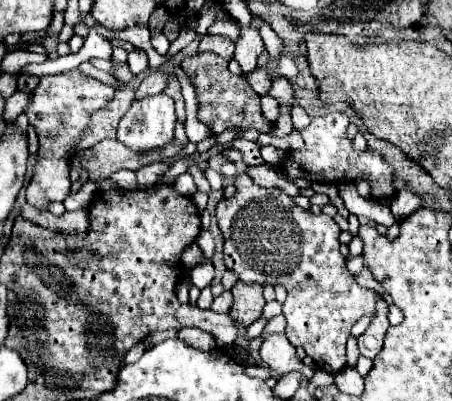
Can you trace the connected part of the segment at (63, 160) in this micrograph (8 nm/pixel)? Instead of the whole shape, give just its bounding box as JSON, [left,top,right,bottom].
[24,70,114,210]

